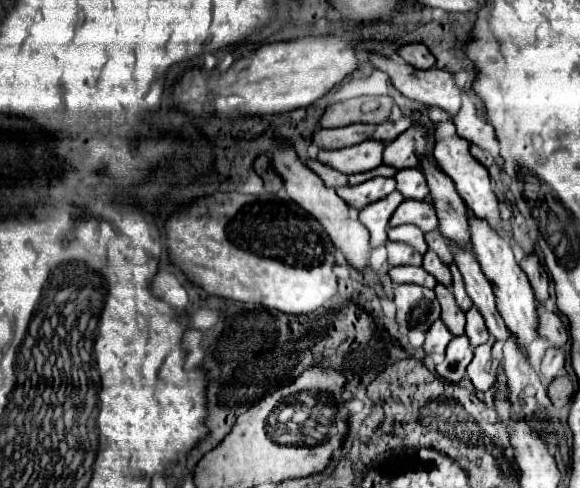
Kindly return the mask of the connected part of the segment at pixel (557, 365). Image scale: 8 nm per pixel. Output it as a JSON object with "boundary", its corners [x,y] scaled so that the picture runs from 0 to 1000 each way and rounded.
{"boundary":[[[945,713],[941,730],[934,734],[931,766],[938,770],[938,779],[955,779],[962,766],[969,766],[969,758],[972,758],[972,717]]]}

